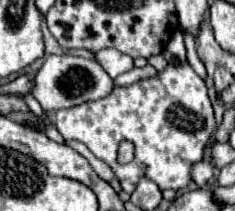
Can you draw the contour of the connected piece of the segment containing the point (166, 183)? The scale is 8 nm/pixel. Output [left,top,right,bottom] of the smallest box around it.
[55,31,217,193]

